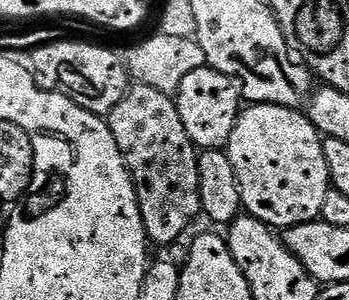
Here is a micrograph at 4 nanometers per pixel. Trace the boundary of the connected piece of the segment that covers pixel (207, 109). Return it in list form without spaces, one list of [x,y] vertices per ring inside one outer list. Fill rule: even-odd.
[[[213,67],[199,68],[182,78],[179,90],[173,99],[181,114],[185,134],[189,134],[196,149],[226,149],[241,111],[241,93],[235,81]]]

